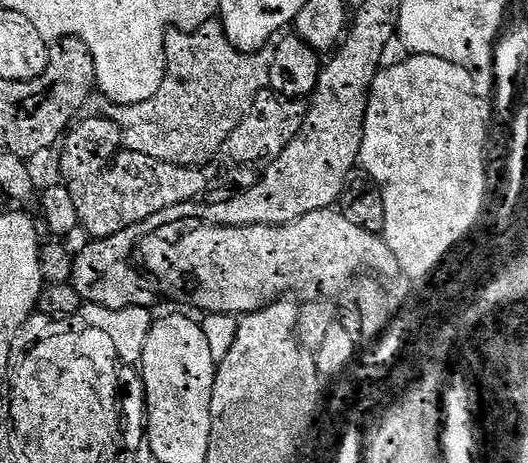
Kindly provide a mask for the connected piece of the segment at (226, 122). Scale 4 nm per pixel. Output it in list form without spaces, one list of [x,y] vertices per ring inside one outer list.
[[[217,19],[190,28],[190,33],[177,28],[170,28],[165,34],[165,78],[151,99],[134,105],[115,105],[106,103],[105,96],[95,91],[84,112],[96,114],[97,105],[102,105],[100,116],[119,126],[124,148],[163,163],[201,167],[224,150],[231,131],[239,127],[255,99],[269,88],[273,49],[239,52]]]

